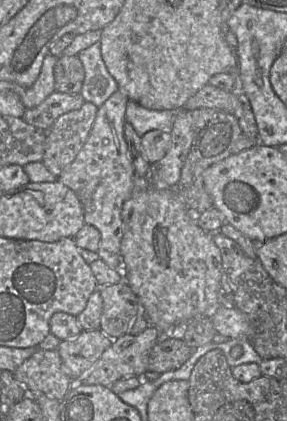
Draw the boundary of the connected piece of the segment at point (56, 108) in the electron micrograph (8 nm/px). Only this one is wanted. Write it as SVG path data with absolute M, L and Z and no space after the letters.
M55 91L38 106L26 109L21 118L40 130L48 130L61 115L80 109L84 103L80 93Z

